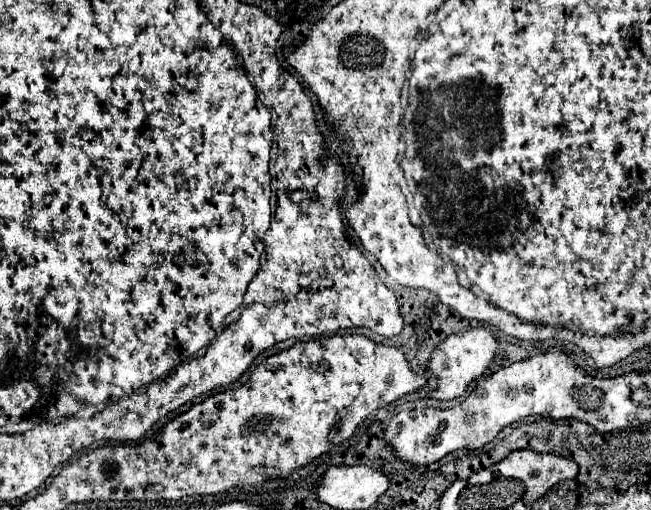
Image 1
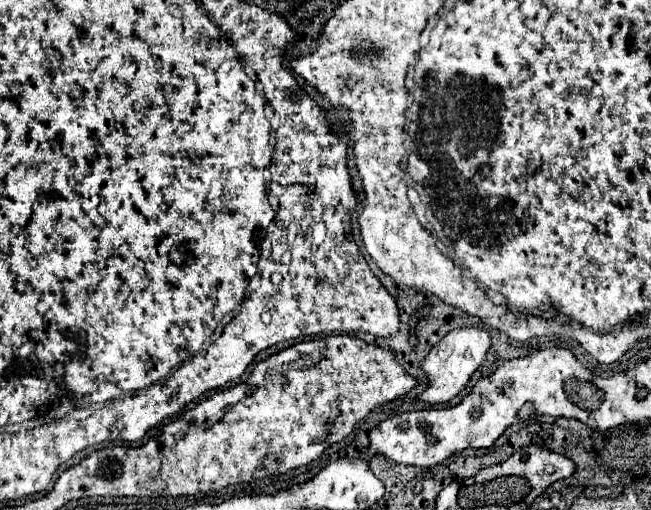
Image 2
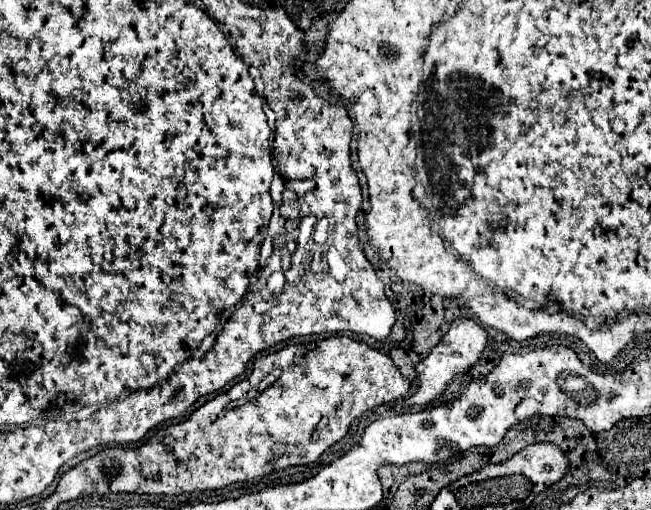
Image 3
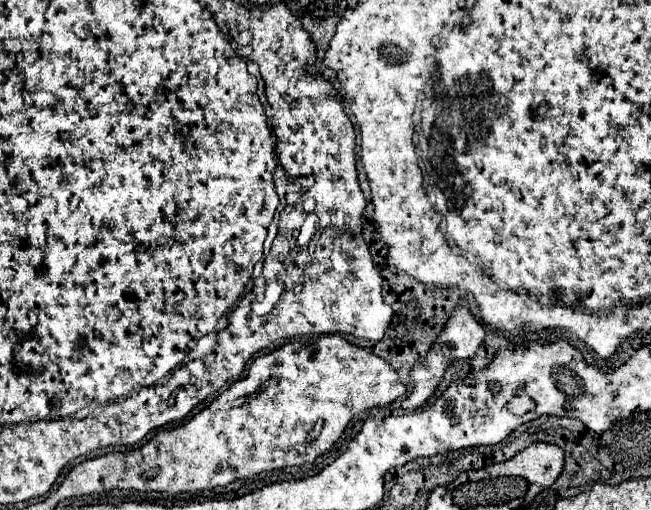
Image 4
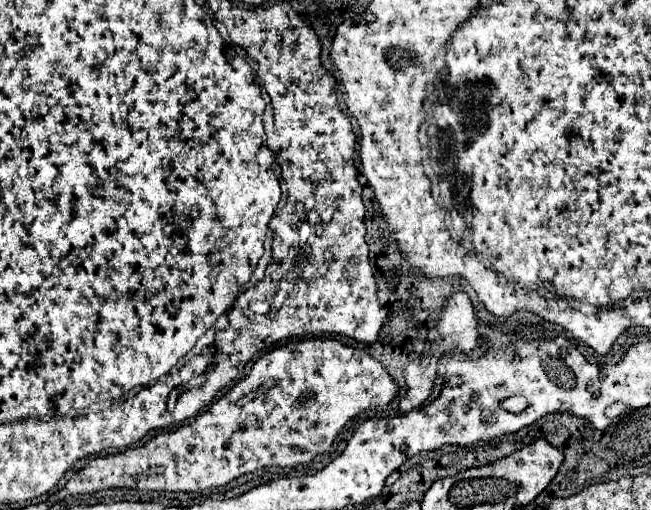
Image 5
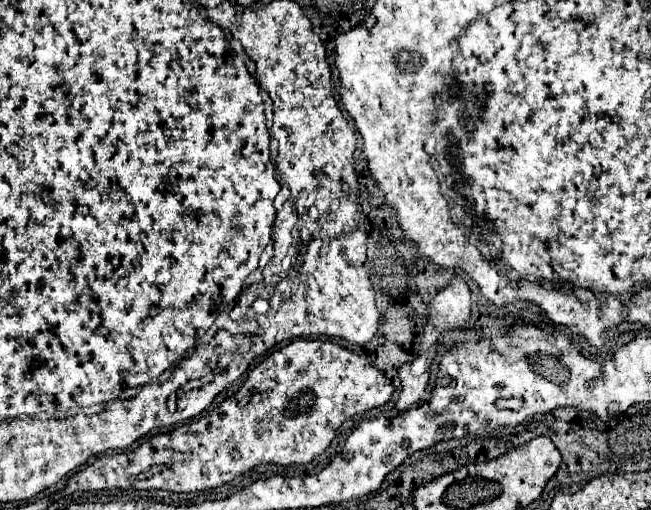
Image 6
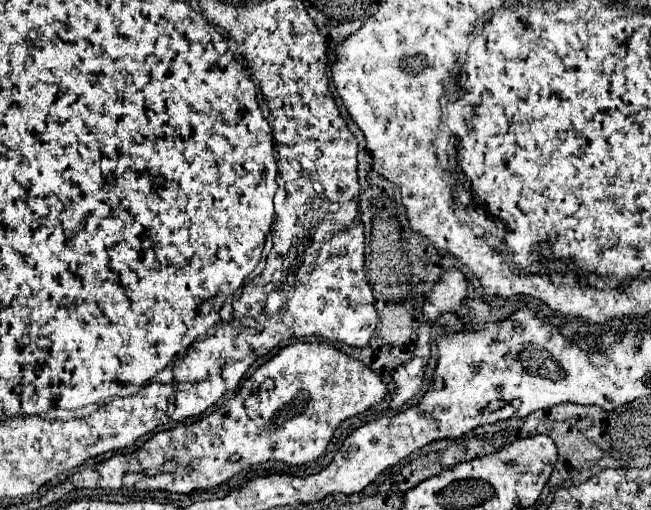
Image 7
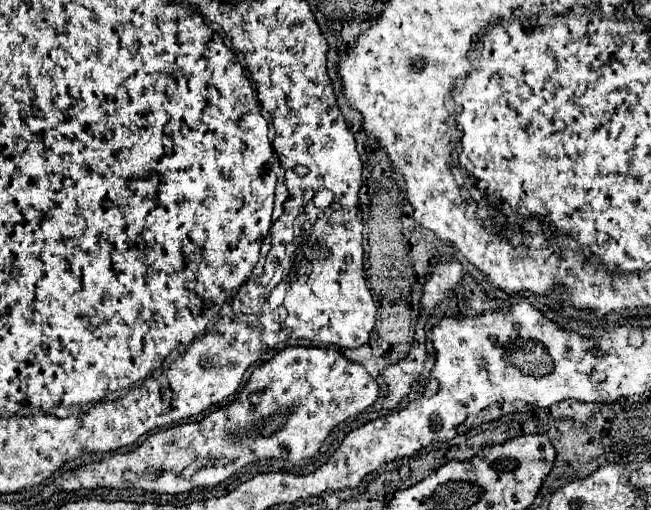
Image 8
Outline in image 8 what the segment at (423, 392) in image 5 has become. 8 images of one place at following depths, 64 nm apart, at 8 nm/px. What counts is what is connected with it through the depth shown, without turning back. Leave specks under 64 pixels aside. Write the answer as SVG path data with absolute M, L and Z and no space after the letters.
M416 328L414 342L408 356L398 364L388 366L382 372L382 378L388 382L388 396L384 400L384 406L388 410L394 410L402 402L402 398L408 396L412 384L416 382L418 374L423 370L423 364L428 356L425 341L425 331L422 328Z

